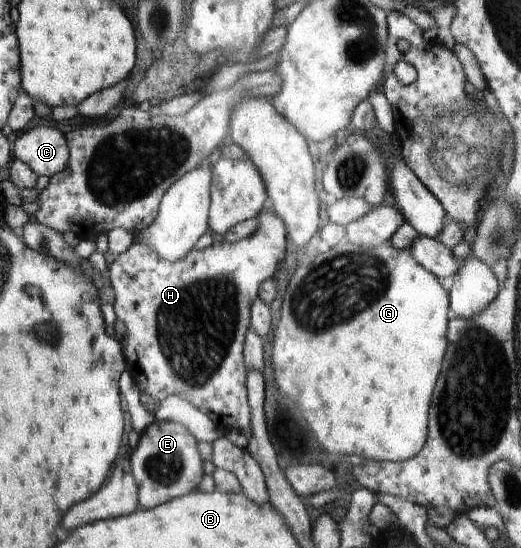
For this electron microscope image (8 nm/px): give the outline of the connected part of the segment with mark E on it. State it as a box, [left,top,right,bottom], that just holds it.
[129,420,205,510]

